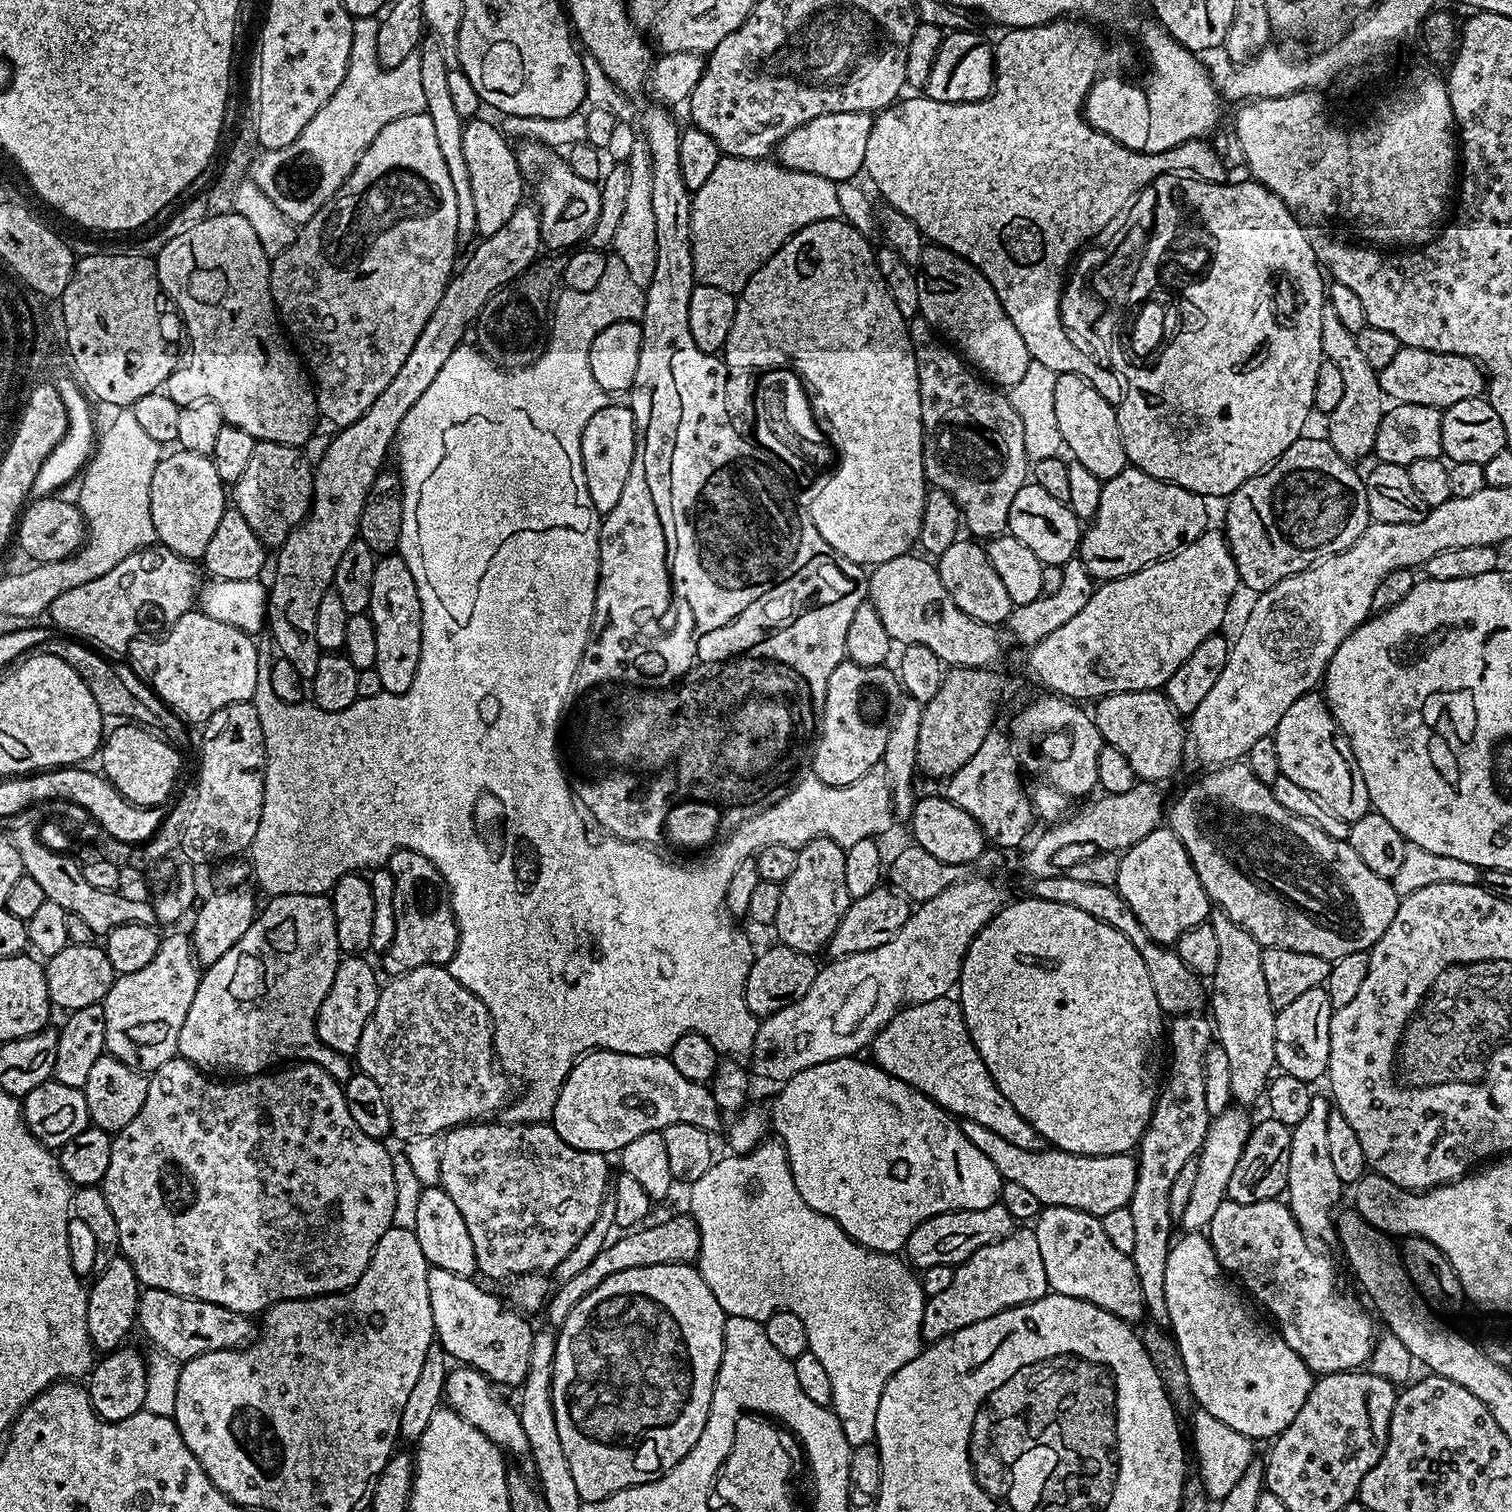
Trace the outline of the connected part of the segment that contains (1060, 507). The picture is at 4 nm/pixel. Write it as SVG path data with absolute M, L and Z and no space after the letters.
M1029 482L1014 494L1014 502L1010 502L1010 518L1007 535L1018 538L1037 556L1042 563L1064 565L1067 560L1077 555L1082 535L1082 522L1072 513L1067 503L1053 498L1042 486Z

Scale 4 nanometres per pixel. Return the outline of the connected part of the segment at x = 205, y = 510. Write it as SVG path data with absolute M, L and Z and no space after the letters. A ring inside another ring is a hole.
M184 449L163 455L150 482L150 514L157 541L187 560L203 559L207 543L228 507L228 492L211 457Z

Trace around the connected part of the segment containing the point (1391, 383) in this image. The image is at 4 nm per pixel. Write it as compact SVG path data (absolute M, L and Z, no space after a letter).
M1402 346L1378 375L1380 389L1396 404L1417 404L1443 410L1466 398L1483 397L1486 392L1484 369L1471 356L1462 354L1442 354Z

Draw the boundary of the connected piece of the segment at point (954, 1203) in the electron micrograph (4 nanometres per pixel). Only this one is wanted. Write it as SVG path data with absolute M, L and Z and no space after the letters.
M843 1056L830 1062L822 1062L794 1074L790 1079L783 1081L780 1093L776 1096L776 1101L772 1104L772 1124L776 1127L779 1143L784 1145L784 1151L788 1153L788 1165L792 1167L792 1177L794 1186L798 1186L798 1194L802 1194L802 1199L806 1201L806 1206L810 1210L818 1210L818 1214L826 1214L854 1242L858 1242L864 1248L869 1248L875 1252L899 1253L907 1245L910 1234L922 1222L926 1222L931 1216L937 1216L943 1212L958 1212L960 1210L982 1210L986 1206L997 1203L1000 1199L1001 1179L998 1170L994 1170L994 1162L966 1138L961 1121L944 1108L937 1106L928 1096L912 1088L906 1082L886 1074L874 1062L856 1056Z

